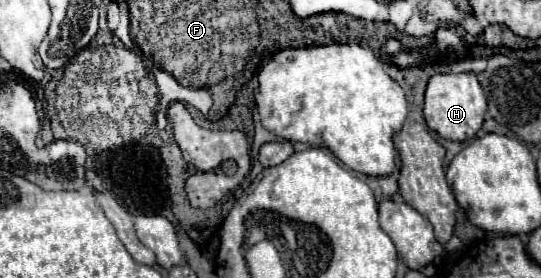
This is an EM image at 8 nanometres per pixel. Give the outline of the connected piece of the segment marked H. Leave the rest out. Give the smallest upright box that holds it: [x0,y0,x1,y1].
[423,73,487,141]

